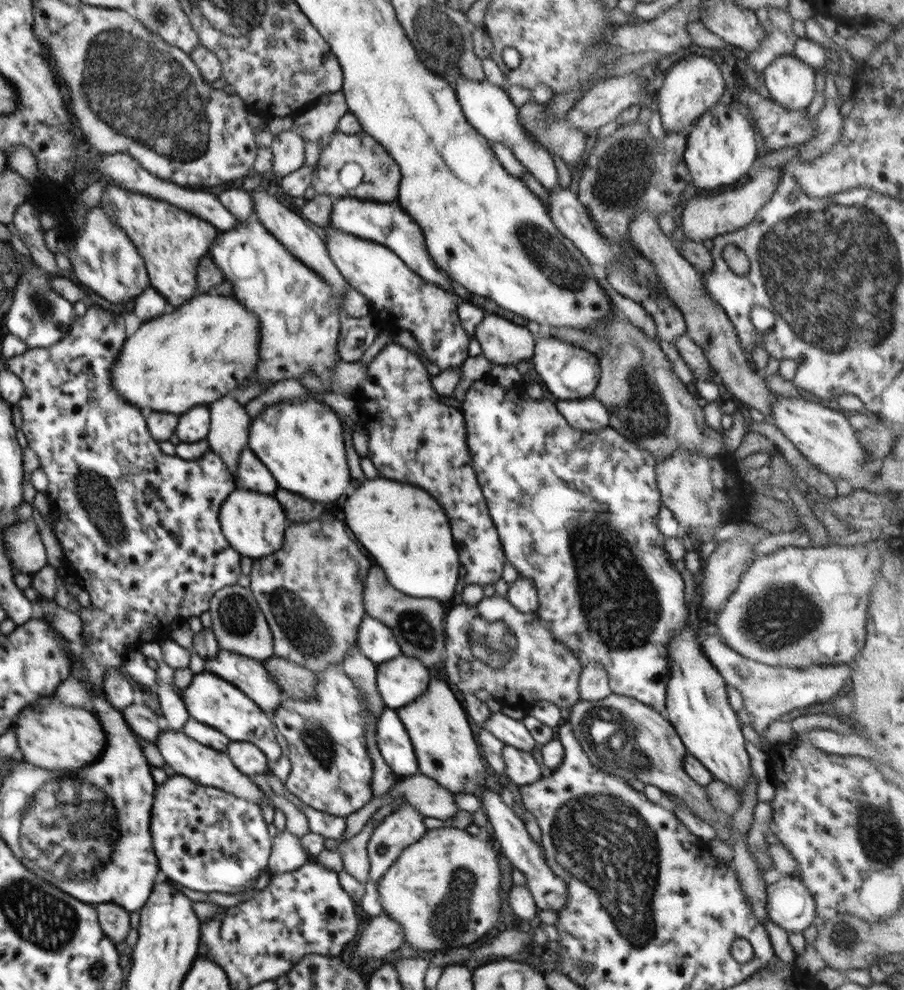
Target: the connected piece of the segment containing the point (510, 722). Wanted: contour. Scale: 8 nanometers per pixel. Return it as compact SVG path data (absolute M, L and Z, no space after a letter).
M500 711L491 713L482 728L500 739L504 745L512 746L520 751L532 753L536 747L540 748L521 720L509 718Z

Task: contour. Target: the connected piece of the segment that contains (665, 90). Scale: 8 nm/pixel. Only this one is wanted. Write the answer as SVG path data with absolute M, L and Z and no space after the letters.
M702 55L683 57L667 71L662 87L653 92L653 96L661 116L662 126L669 133L670 131L678 132L682 129L688 129L688 126L692 126L709 108L718 103L724 94L726 84L715 59Z

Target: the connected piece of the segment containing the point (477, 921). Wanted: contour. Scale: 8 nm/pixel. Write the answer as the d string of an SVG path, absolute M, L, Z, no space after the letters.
M427 829L420 841L408 846L376 883L382 911L401 924L405 942L418 950L470 946L496 926L500 916L500 867L492 839L475 837L467 829Z

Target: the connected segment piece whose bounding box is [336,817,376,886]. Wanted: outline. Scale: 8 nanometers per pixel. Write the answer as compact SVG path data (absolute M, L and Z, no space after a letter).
M373 817L365 824L365 827L350 840L341 840L336 846L336 853L342 857L343 869L354 876L365 886L369 879L369 870L371 867L370 859L366 854L366 846L372 836L376 824L373 823Z

